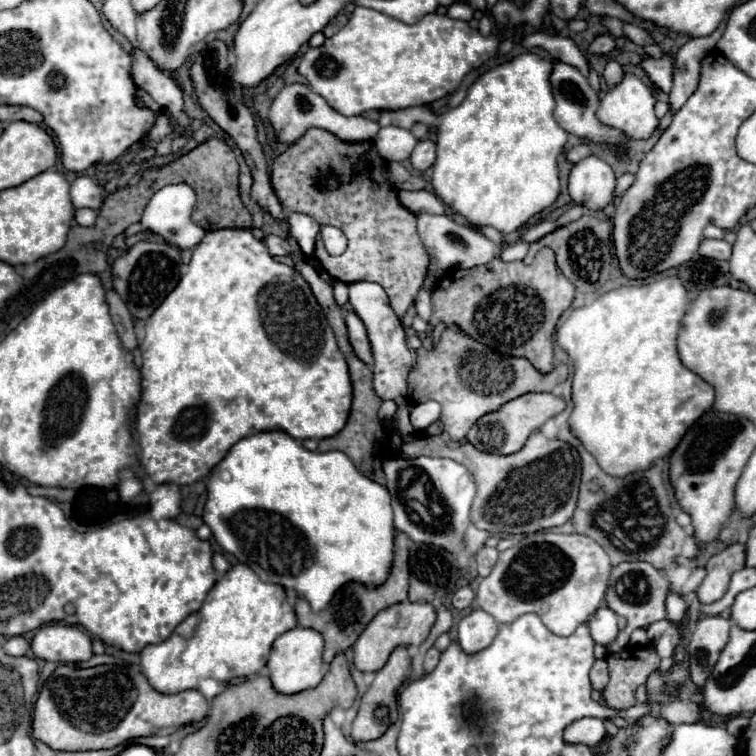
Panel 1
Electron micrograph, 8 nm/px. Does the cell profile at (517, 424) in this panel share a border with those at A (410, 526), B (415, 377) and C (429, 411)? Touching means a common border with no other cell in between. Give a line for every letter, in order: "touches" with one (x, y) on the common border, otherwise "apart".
A: apart
B: touches (500, 407)
C: apart

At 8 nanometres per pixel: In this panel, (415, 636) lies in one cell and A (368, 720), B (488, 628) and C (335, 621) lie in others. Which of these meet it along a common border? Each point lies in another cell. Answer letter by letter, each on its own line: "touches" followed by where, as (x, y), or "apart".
A: touches (389, 656)
B: apart
C: touches (374, 617)

